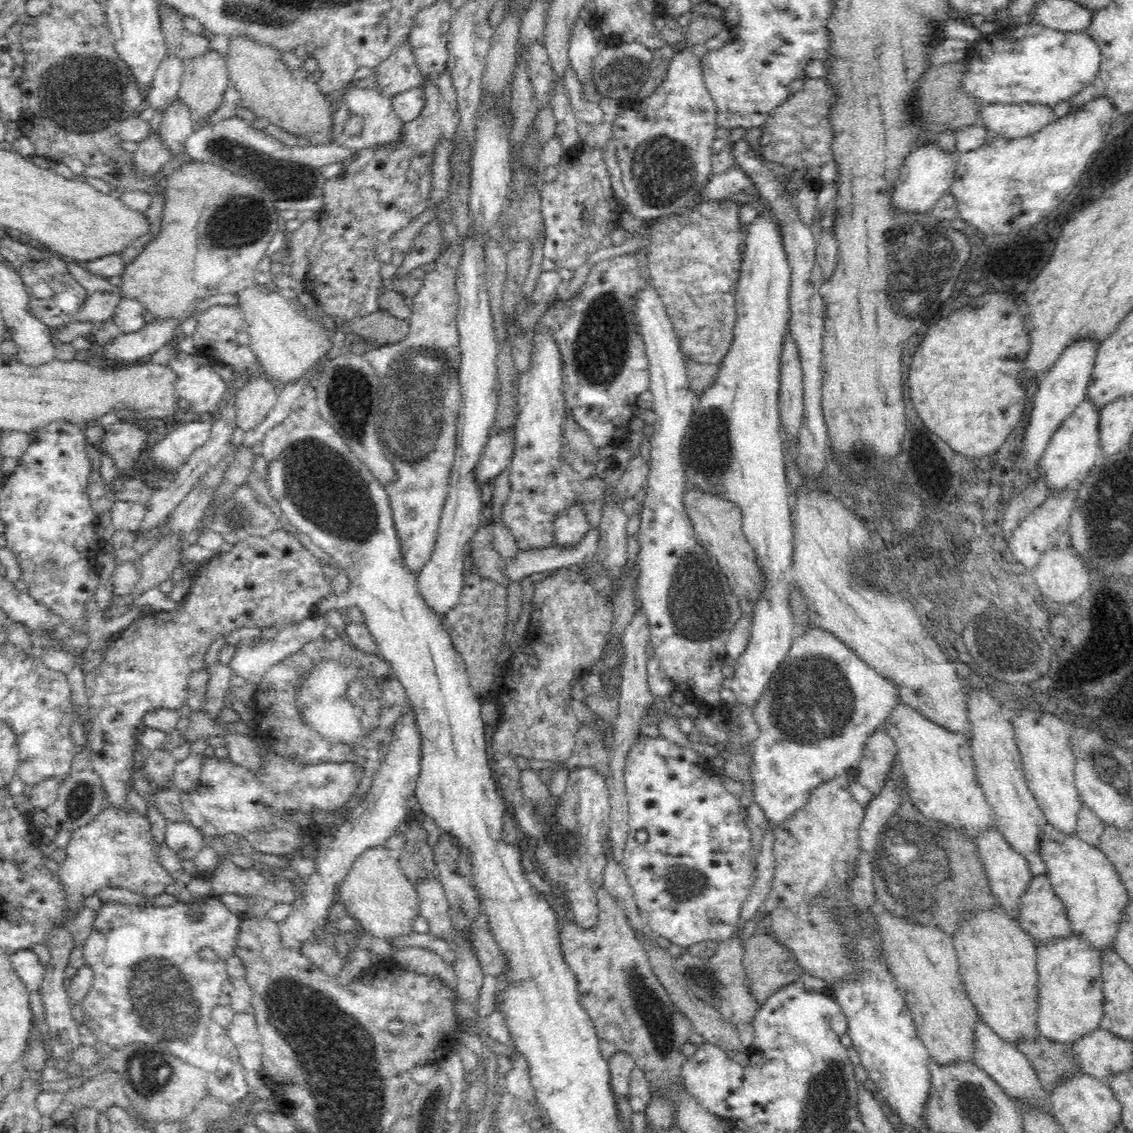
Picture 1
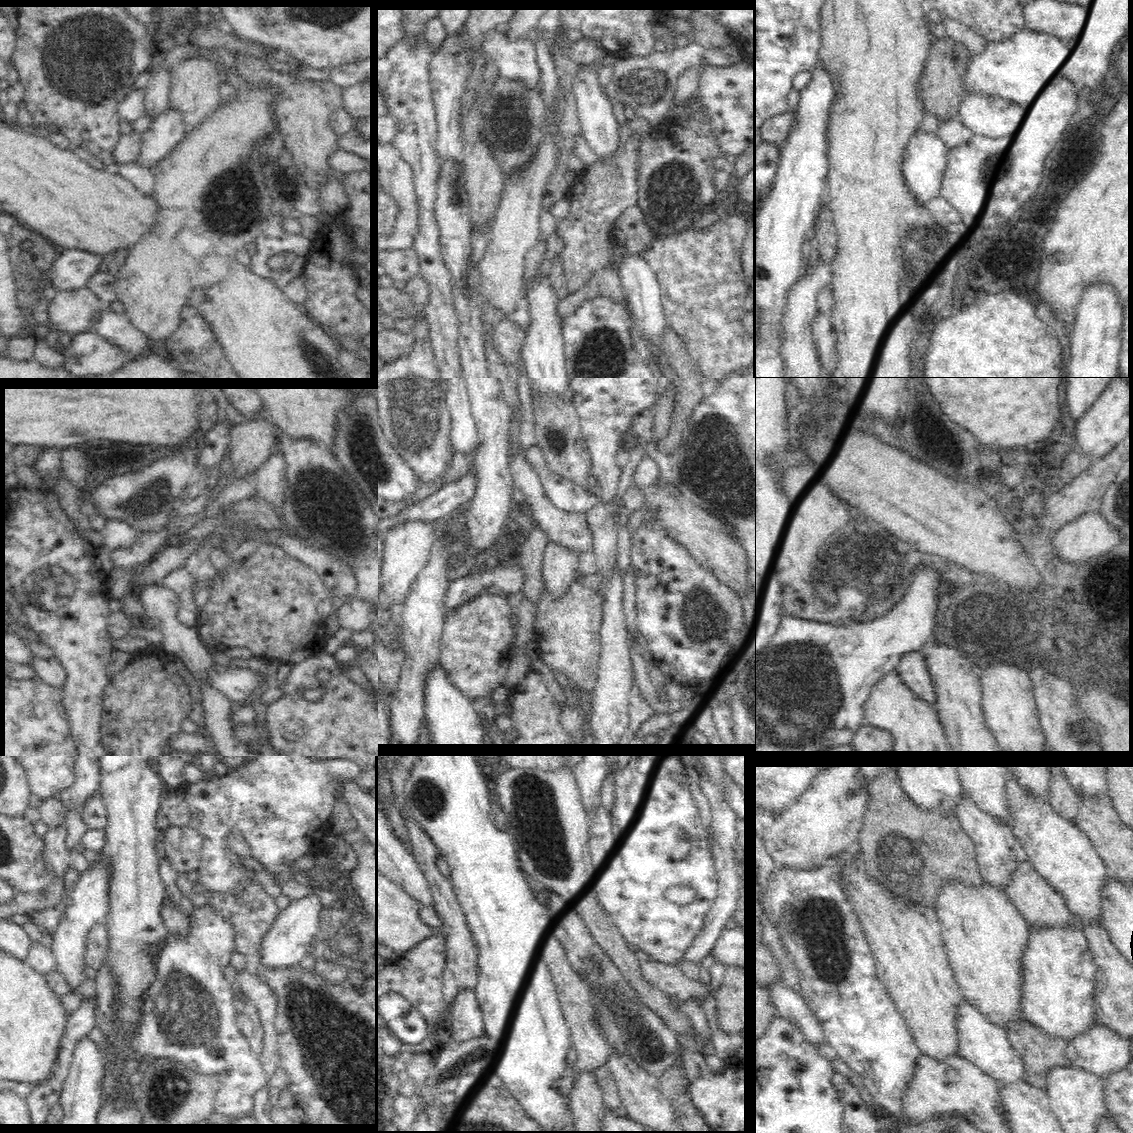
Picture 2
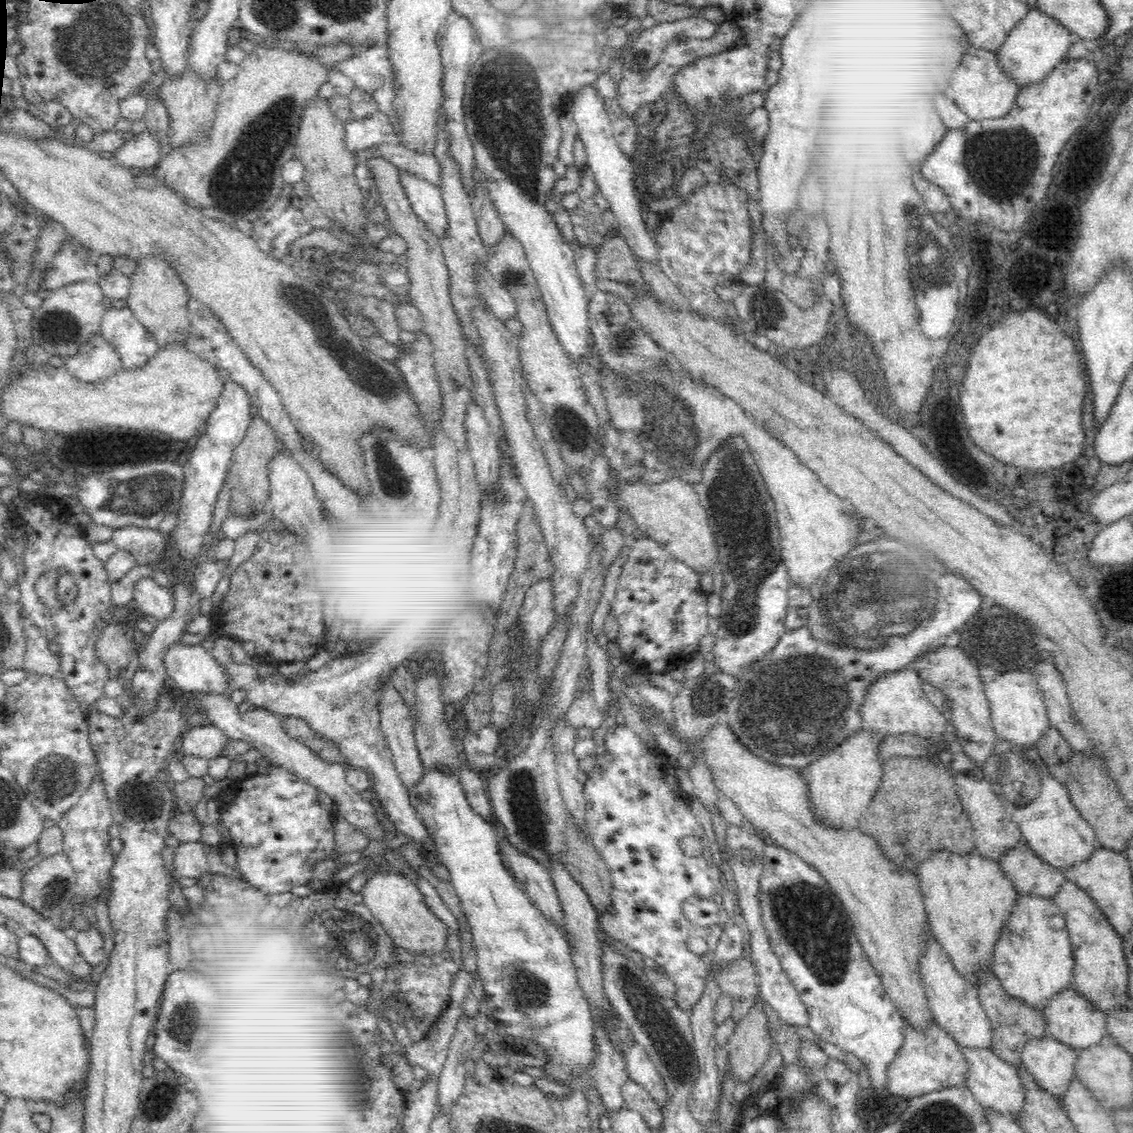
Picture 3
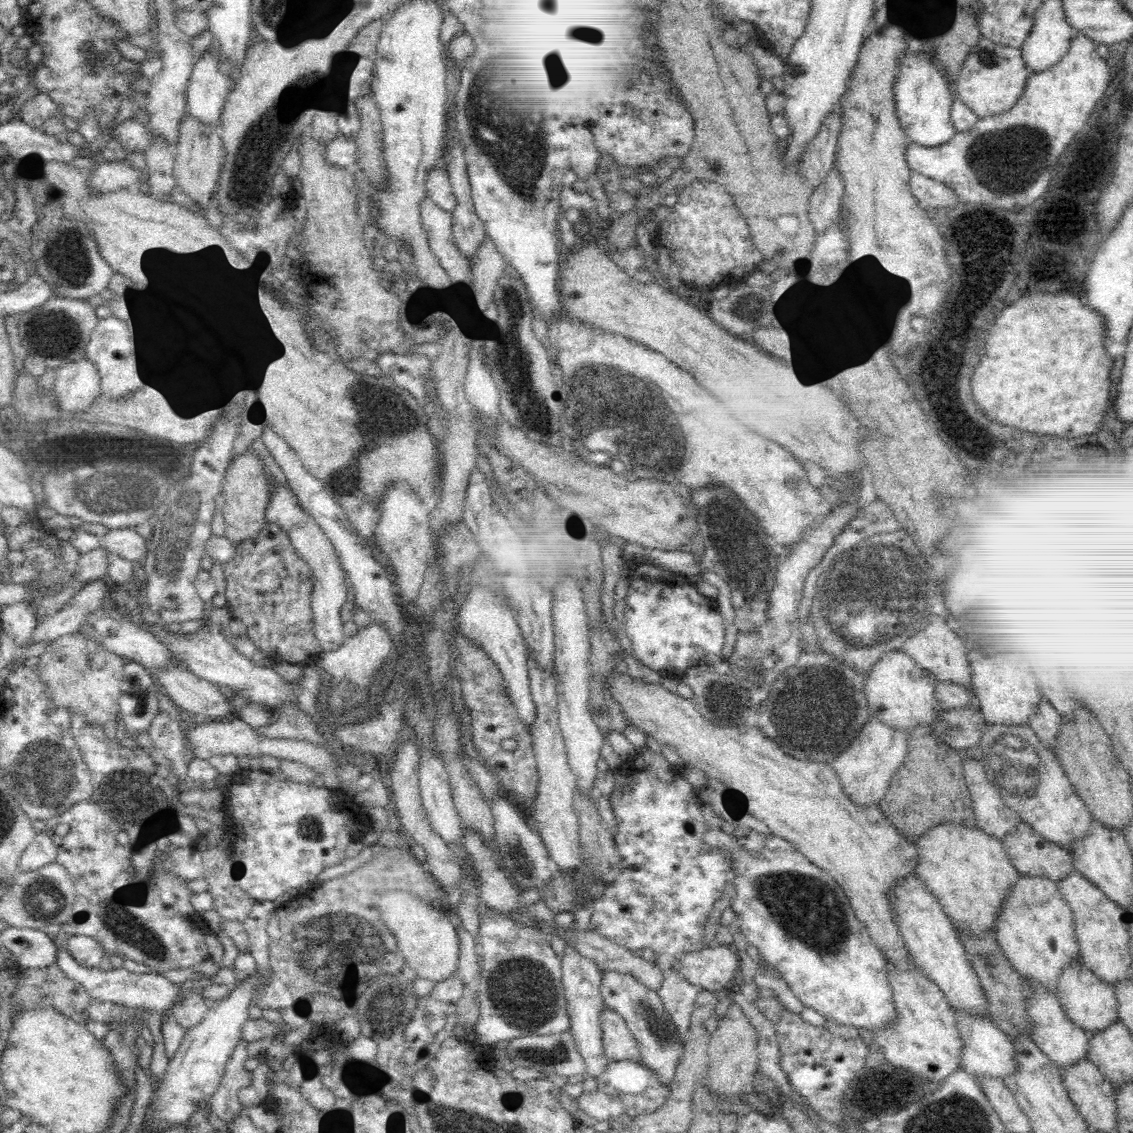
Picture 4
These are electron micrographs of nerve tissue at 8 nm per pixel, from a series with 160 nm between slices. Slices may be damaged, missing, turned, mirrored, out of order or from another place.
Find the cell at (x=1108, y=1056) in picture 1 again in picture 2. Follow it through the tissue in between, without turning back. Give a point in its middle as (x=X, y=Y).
(x=1098, y=1049)

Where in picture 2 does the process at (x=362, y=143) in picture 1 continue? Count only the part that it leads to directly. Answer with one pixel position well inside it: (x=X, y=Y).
(x=395, y=177)

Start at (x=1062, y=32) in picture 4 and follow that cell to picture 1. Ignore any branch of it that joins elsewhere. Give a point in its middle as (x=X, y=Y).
(x=1031, y=63)

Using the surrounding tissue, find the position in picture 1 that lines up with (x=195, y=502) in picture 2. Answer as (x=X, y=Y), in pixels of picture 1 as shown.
(x=200, y=483)

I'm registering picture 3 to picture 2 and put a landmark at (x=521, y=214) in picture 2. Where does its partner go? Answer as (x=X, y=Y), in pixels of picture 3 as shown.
(x=524, y=196)

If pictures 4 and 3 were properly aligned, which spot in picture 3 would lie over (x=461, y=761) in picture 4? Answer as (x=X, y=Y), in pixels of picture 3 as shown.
(x=447, y=762)

